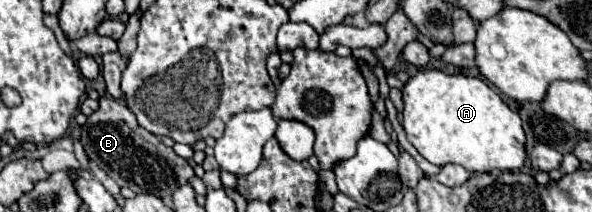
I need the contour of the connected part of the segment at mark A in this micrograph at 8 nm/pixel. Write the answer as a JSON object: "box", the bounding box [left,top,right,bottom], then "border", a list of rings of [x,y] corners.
{"box":[402,69,526,173],"border":[[[438,69],[418,71],[402,89],[404,103],[402,125],[406,129],[408,141],[416,151],[434,165],[456,163],[474,173],[490,173],[492,169],[516,171],[526,161],[526,135],[522,129],[520,115],[514,113],[500,95],[478,77],[466,75],[446,75]]]}

